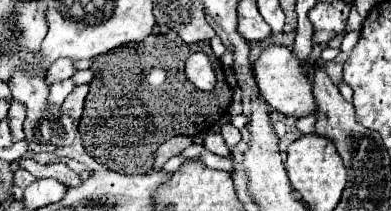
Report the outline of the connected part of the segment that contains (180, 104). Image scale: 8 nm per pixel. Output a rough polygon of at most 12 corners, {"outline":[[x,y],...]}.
{"outline":[[176,32],[96,56],[118,102],[82,142],[108,170],[146,174],[162,142],[210,130],[232,90],[196,88],[206,52]]}

